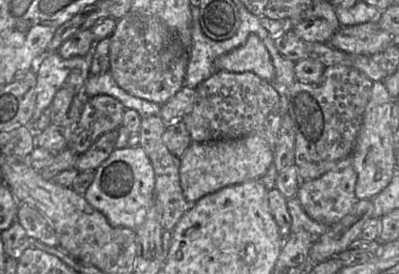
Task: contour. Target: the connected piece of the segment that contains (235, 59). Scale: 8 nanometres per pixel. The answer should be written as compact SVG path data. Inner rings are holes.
M250 34L246 42L215 59L216 71L250 71L271 83L275 76L270 54L256 34Z

